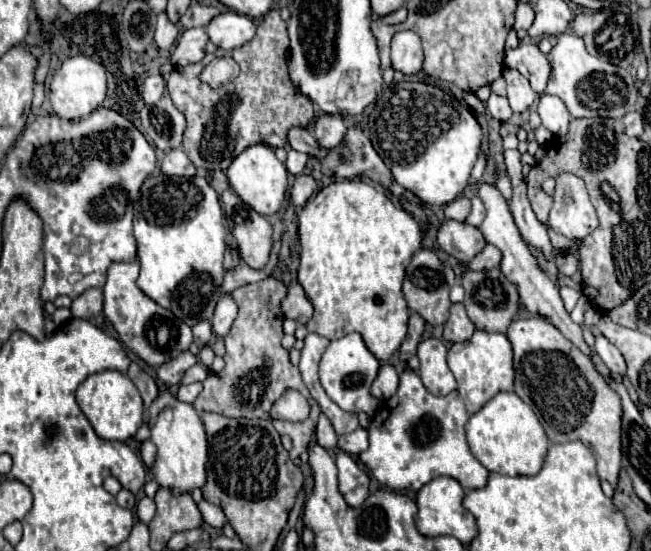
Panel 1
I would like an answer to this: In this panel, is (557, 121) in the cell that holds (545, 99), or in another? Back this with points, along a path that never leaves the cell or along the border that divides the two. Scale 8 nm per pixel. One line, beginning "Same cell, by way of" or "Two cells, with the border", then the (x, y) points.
Same cell, by way of (552, 110)

